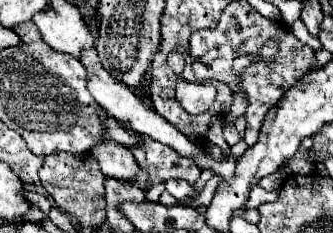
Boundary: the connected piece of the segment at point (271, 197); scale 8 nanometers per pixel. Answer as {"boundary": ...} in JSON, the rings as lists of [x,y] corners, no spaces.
{"boundary":[[[254,186],[252,192],[250,192],[250,198],[248,198],[248,202],[246,202],[244,208],[258,208],[258,206],[264,204],[264,202],[274,202],[276,196],[278,196],[278,190],[274,190],[274,192],[266,192],[264,188]]]}

